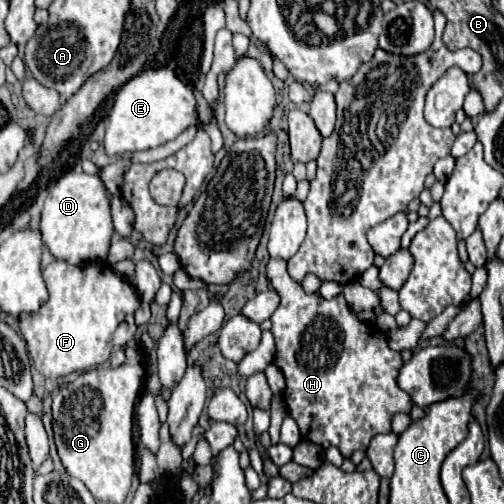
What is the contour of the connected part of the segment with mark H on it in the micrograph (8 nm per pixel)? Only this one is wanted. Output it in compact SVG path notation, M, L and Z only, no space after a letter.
M270 260L266 266L266 278L270 286L280 294L280 306L272 314L272 334L276 338L274 364L282 370L286 378L284 402L288 414L296 420L304 440L310 440L324 450L336 446L344 458L350 458L354 450L366 450L372 436L380 432L390 432L390 420L394 414L408 414L412 408L410 396L398 388L396 376L402 366L400 352L388 348L386 334L370 324L364 324L350 312L342 294L332 300L324 300L318 294L308 296L298 282L294 282L286 272L284 260Z

